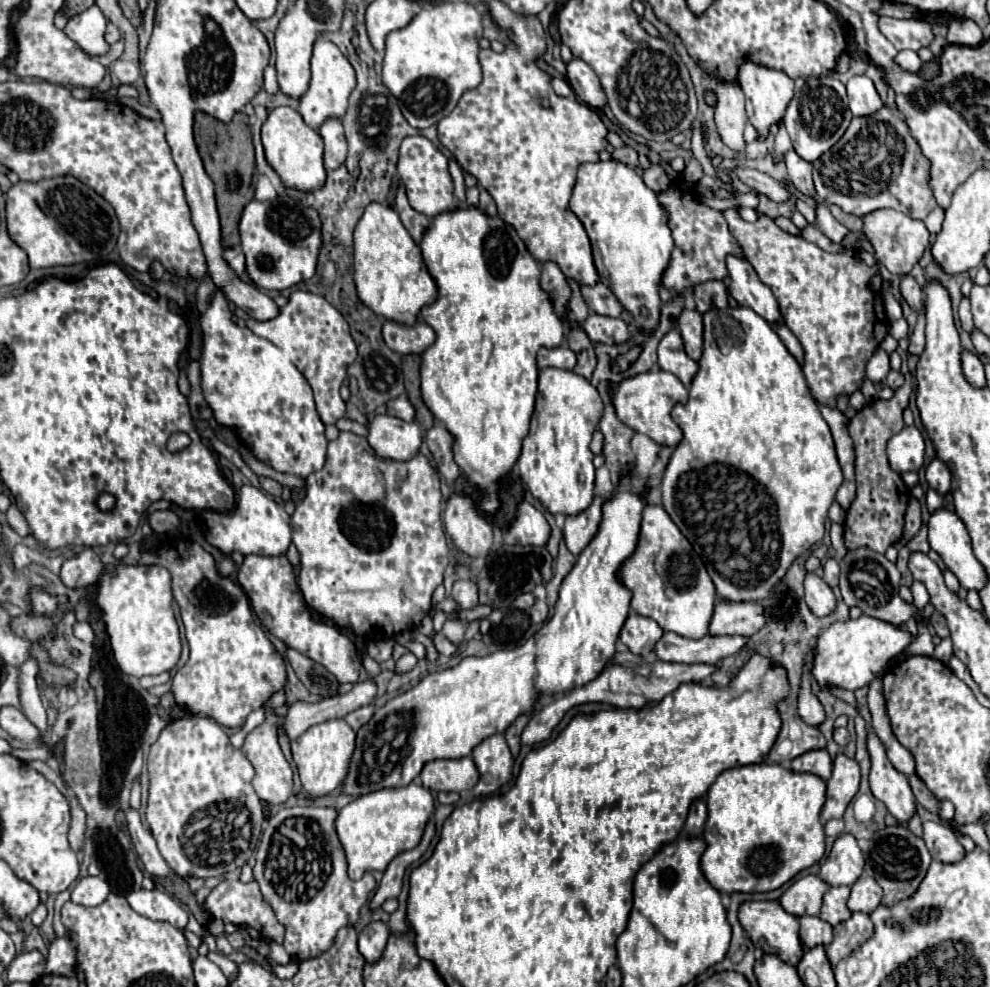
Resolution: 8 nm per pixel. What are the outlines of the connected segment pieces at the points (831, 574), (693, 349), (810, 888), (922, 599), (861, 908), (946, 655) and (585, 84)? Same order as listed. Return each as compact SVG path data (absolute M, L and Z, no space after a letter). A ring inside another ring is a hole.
M827 559L823 563L823 571L825 571L825 575L823 575L825 583L829 587L837 587L839 585L839 565L837 565L837 561L835 559Z
M683 309L679 317L679 331L687 355L699 361L703 355L703 315L697 309Z
M805 875L789 885L789 889L781 895L781 905L791 915L817 915L821 909L821 897L829 885L821 881L817 875Z
M913 581L911 593L913 593L913 603L917 609L923 609L929 603L929 593L921 581Z
M859 877L851 887L851 897L847 905L851 911L873 913L879 907L881 897L883 897L883 891L873 877Z
M945 637L937 647L935 647L935 653L933 653L933 659L937 659L937 661L941 661L941 663L949 663L949 659L951 659L951 655L953 655L953 651L951 651L951 639L949 637Z
M573 59L571 63L567 63L567 81L573 87L573 91L577 93L577 97L583 103L587 103L589 107L593 107L593 109L607 107L607 97L605 97L599 77L583 61Z

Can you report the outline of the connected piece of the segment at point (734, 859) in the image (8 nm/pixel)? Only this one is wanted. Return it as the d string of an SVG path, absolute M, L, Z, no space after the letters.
M753 763L723 771L707 791L709 817L703 839L707 849L701 869L721 893L763 893L791 881L825 853L821 809L825 781L813 773L797 773L779 763Z

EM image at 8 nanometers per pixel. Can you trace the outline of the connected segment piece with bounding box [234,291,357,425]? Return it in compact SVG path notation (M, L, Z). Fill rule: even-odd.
M293 291L287 305L279 309L279 315L275 319L257 321L239 308L235 309L234 314L245 319L247 327L255 335L271 341L281 351L285 351L285 355L309 381L315 395L317 413L325 425L333 425L341 417L345 417L345 401L341 399L339 389L347 377L347 367L357 359L357 347L351 337L349 323L327 299L309 291Z

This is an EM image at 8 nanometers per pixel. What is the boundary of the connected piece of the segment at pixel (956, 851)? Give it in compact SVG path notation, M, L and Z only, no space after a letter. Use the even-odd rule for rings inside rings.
M935 821L923 823L923 841L935 861L955 863L965 855L965 849L957 841L955 833L949 827L943 827Z

